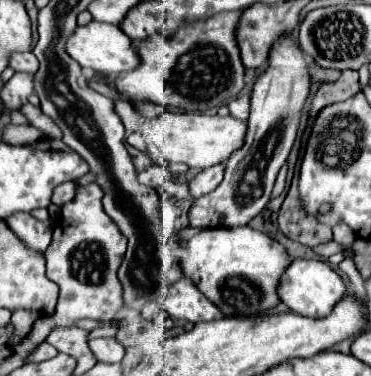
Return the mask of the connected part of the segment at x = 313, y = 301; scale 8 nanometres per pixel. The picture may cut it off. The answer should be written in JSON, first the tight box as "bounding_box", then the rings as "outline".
{"bounding_box":[279,260,349,320],"outline":[[[293,260],[293,264],[287,268],[279,284],[281,302],[287,304],[293,312],[307,318],[315,318],[315,320],[329,316],[335,304],[343,300],[347,294],[349,290],[345,282],[341,280],[341,276],[327,262],[319,262],[319,260]]]}

